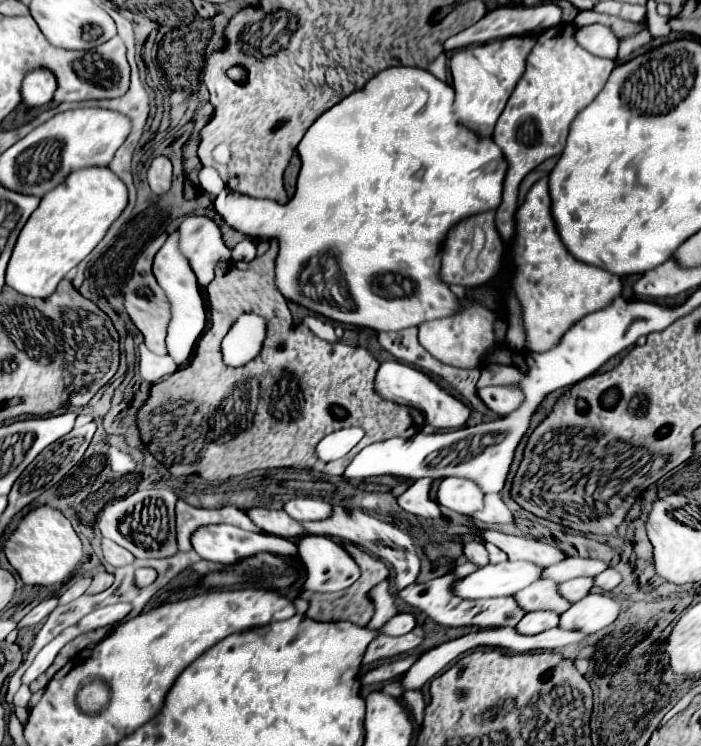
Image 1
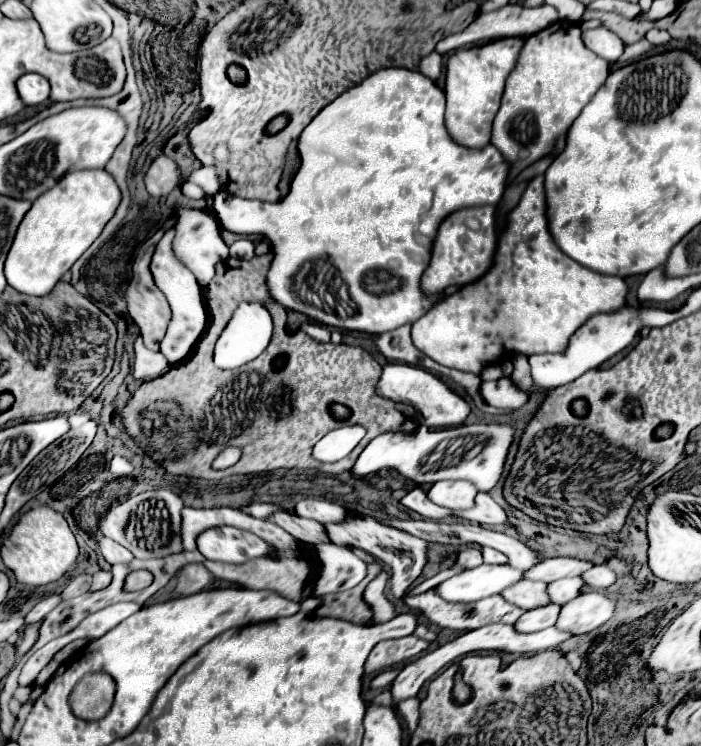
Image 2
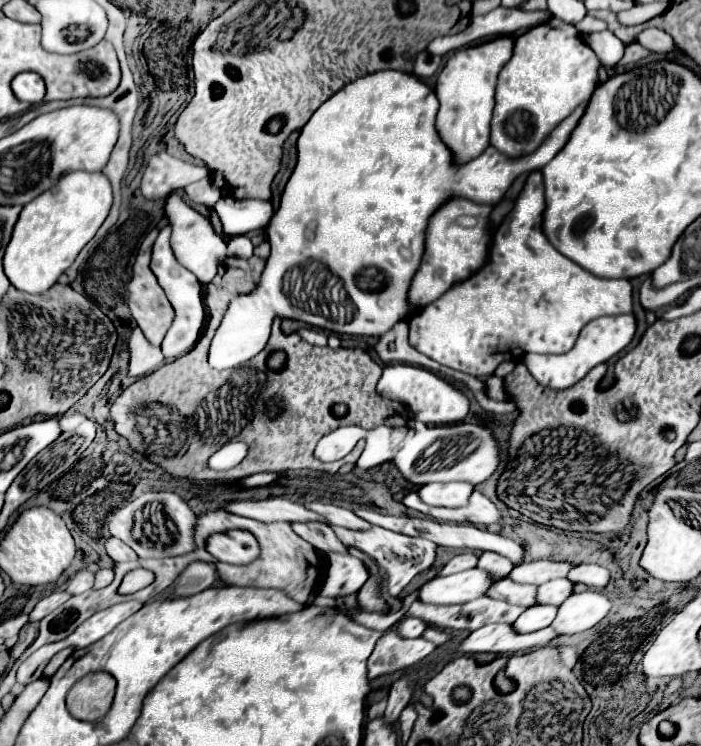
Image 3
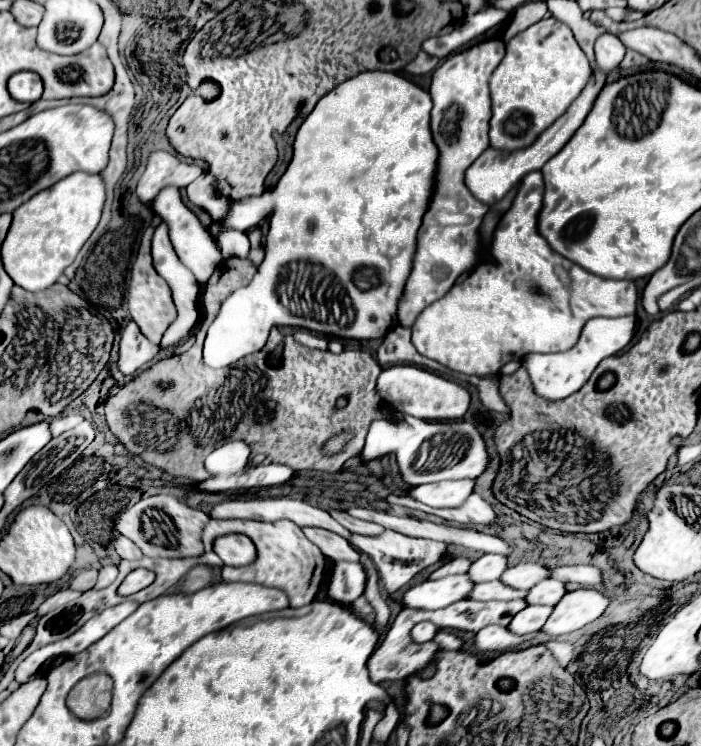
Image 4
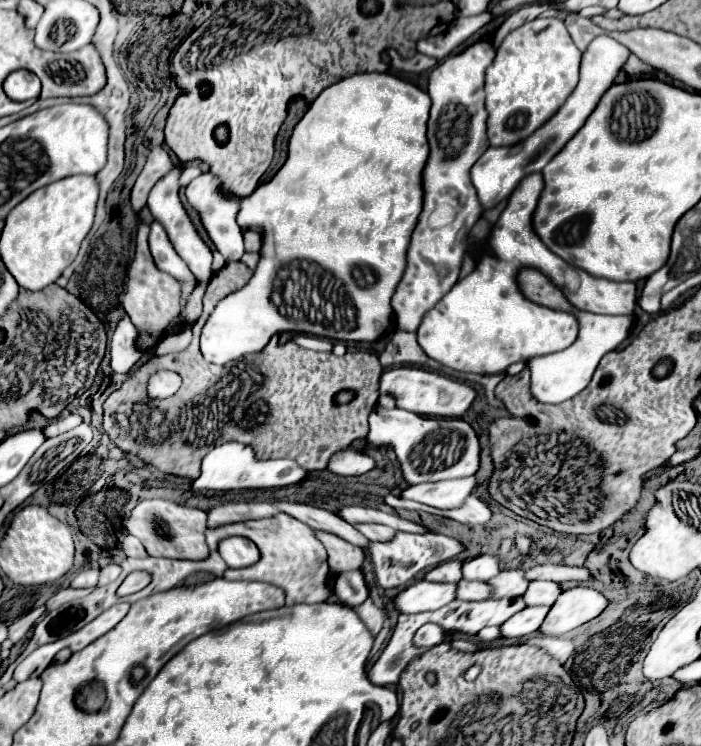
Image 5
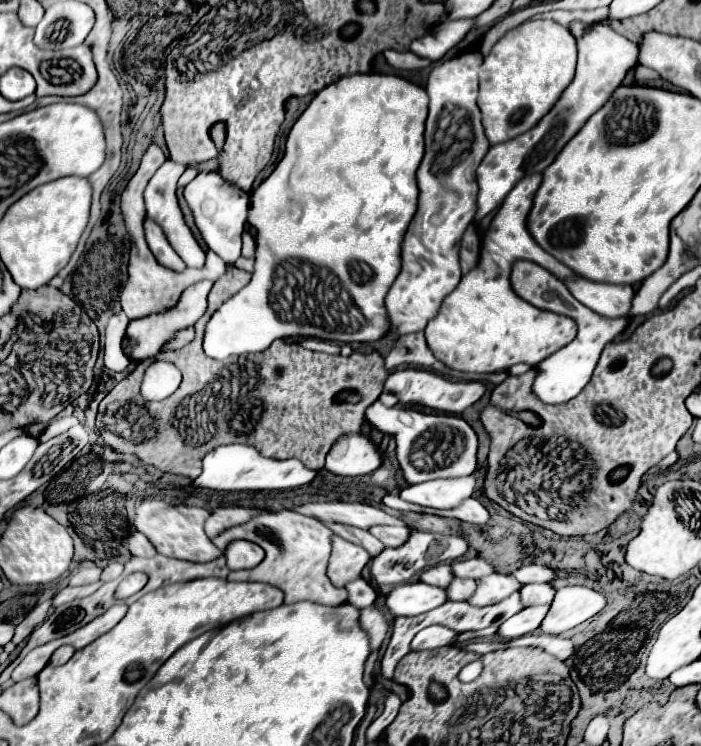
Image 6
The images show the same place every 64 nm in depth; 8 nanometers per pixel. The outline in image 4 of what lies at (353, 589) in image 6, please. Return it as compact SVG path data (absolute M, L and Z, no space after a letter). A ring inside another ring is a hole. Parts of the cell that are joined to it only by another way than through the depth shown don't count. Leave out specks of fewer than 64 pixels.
M340 562L332 566L332 580L328 582L328 598L352 604L362 596L366 586L366 572L360 562Z

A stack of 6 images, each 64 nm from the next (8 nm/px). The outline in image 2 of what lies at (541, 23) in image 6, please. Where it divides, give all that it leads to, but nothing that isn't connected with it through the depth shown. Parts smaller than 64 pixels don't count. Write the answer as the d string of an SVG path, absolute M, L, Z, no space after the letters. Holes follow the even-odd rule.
M554 22L526 38L518 66L506 82L490 140L510 162L508 184L512 184L524 168L554 152L558 138L568 132L570 124L608 78L608 72L610 64L590 52L580 40L578 24Z

